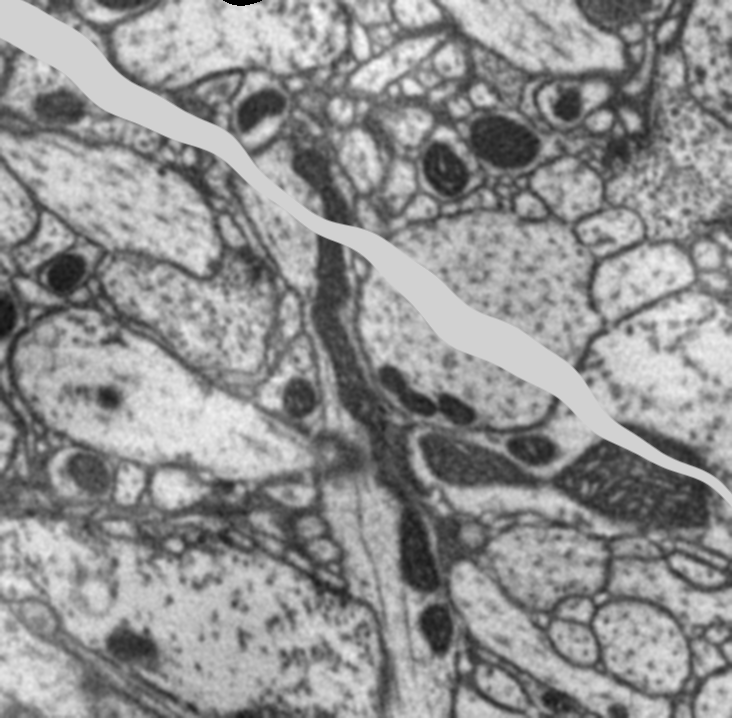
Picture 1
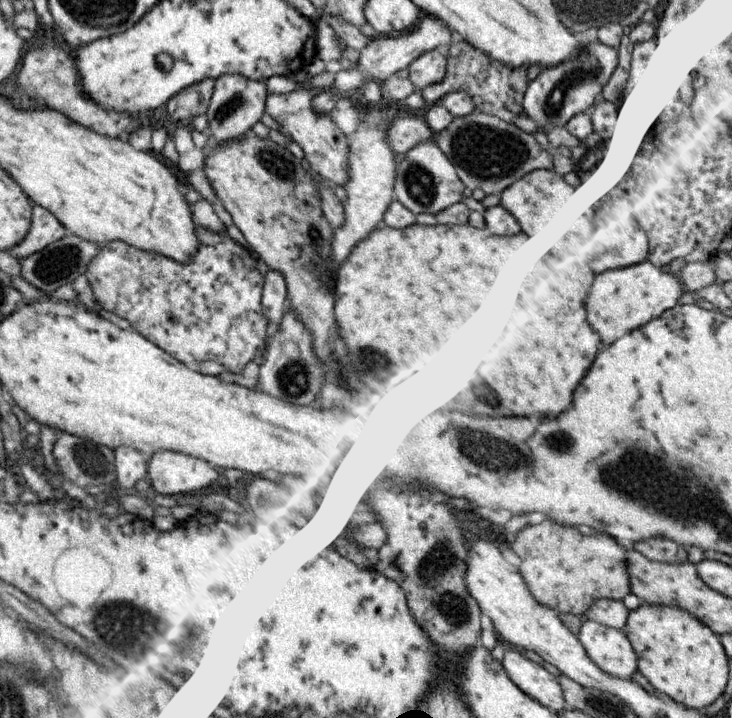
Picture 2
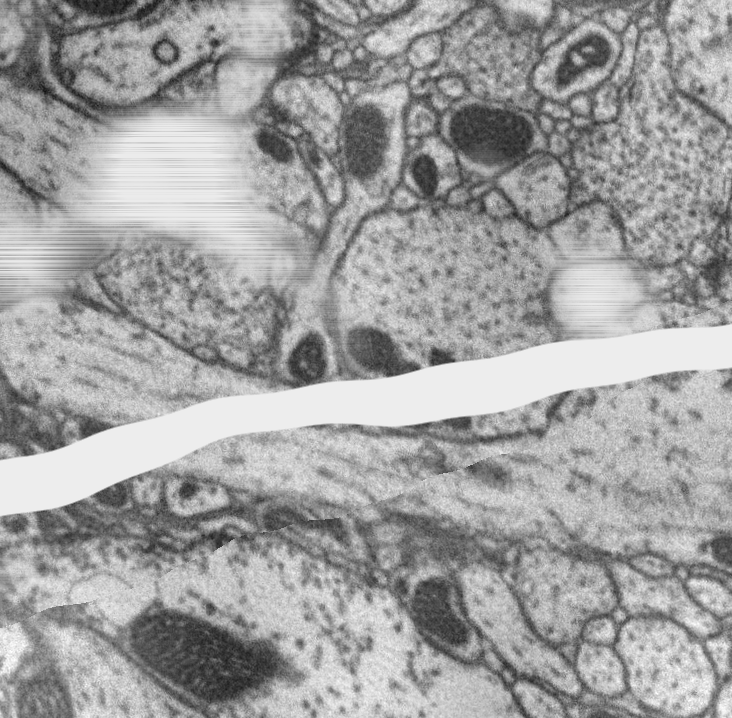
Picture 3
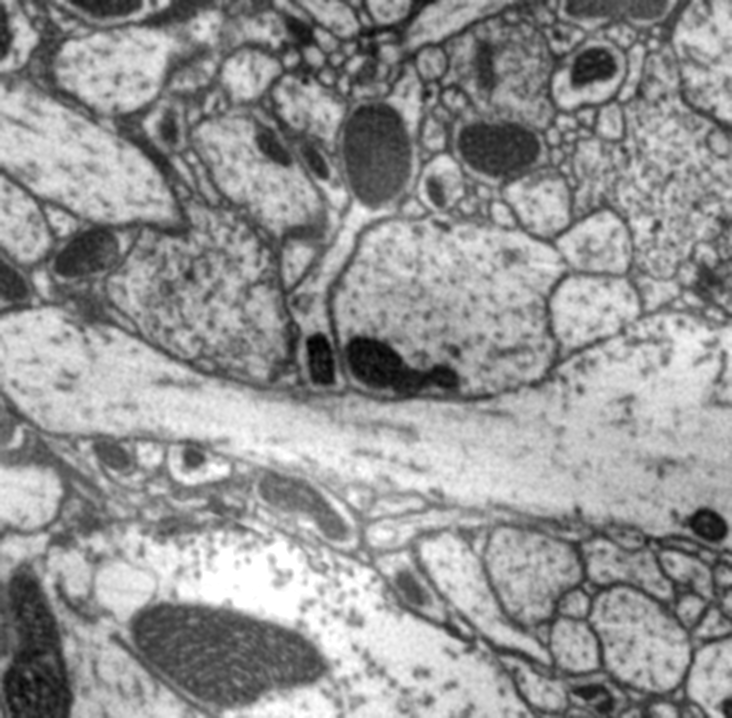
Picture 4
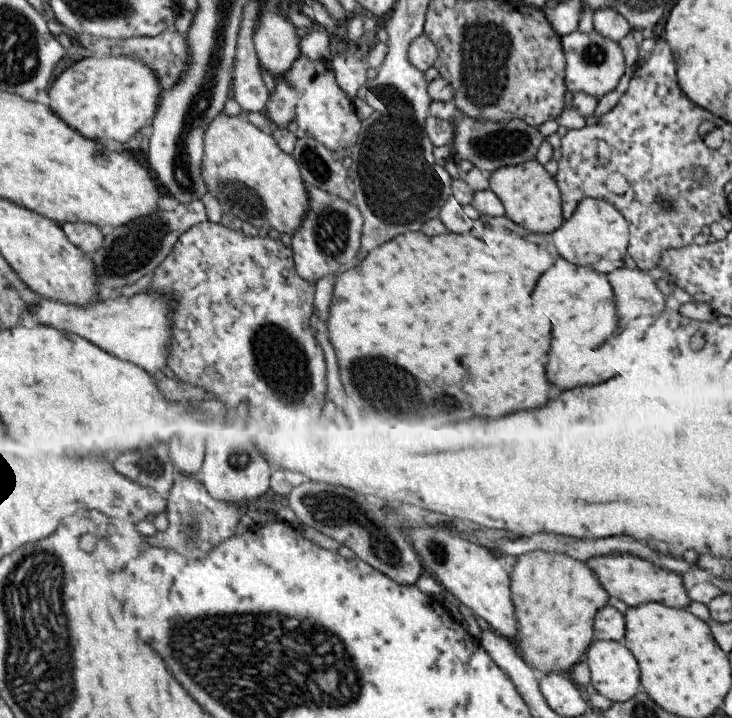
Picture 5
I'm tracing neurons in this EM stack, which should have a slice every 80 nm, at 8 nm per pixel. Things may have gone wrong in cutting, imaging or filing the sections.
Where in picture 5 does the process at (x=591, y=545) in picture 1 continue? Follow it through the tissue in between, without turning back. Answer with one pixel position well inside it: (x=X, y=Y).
(x=555, y=598)

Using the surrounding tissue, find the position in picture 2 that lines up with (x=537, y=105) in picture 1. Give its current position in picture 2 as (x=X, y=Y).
(x=517, y=112)

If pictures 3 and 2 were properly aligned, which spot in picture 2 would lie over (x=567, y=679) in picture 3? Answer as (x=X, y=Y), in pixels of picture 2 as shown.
(x=572, y=660)

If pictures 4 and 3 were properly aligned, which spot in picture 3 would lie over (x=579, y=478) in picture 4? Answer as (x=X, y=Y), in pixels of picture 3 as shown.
(x=608, y=506)

